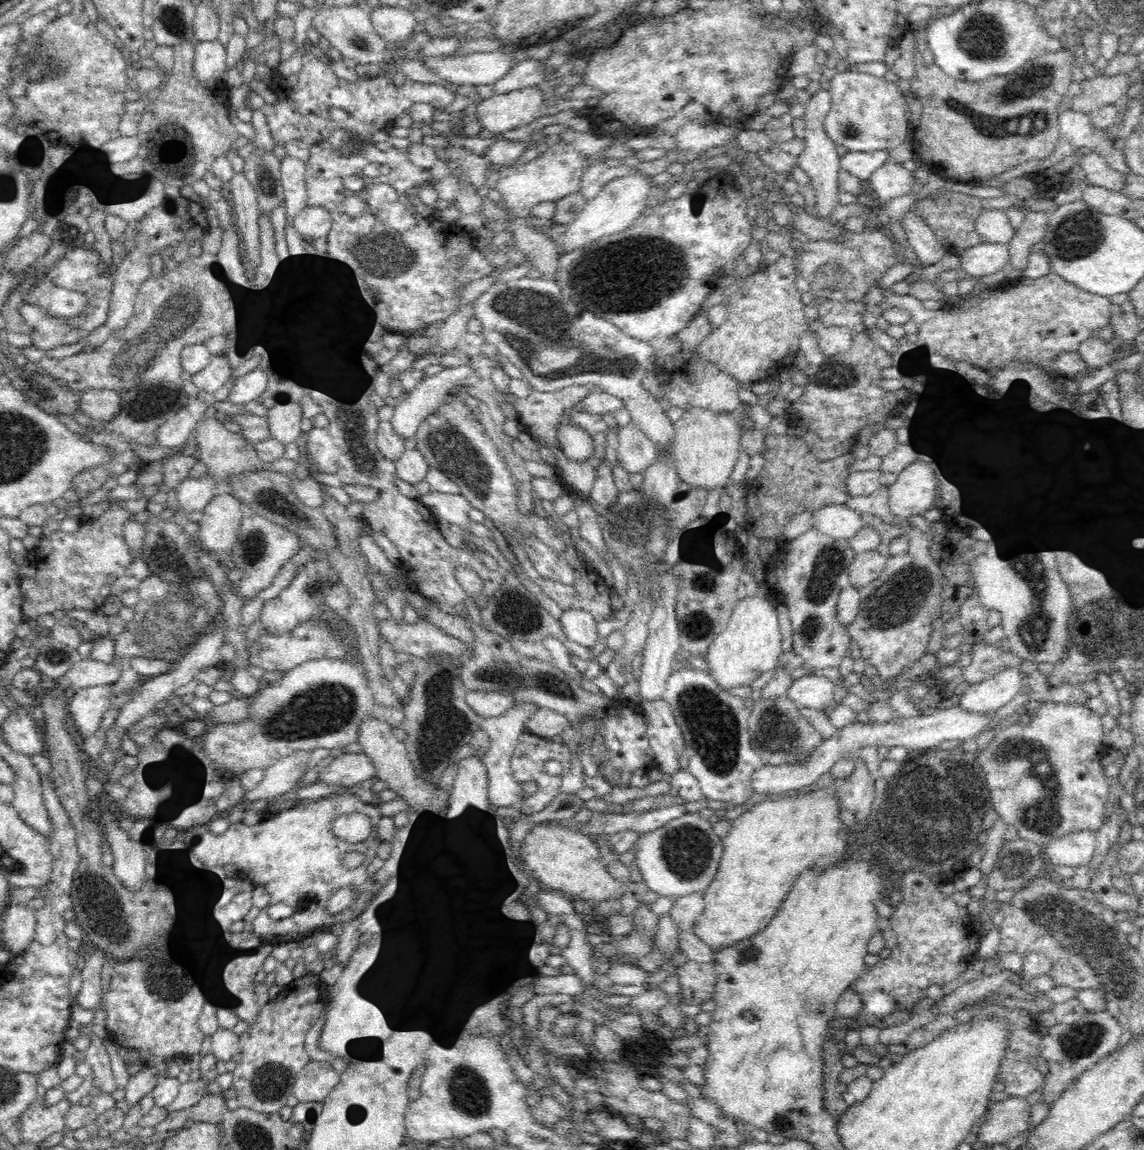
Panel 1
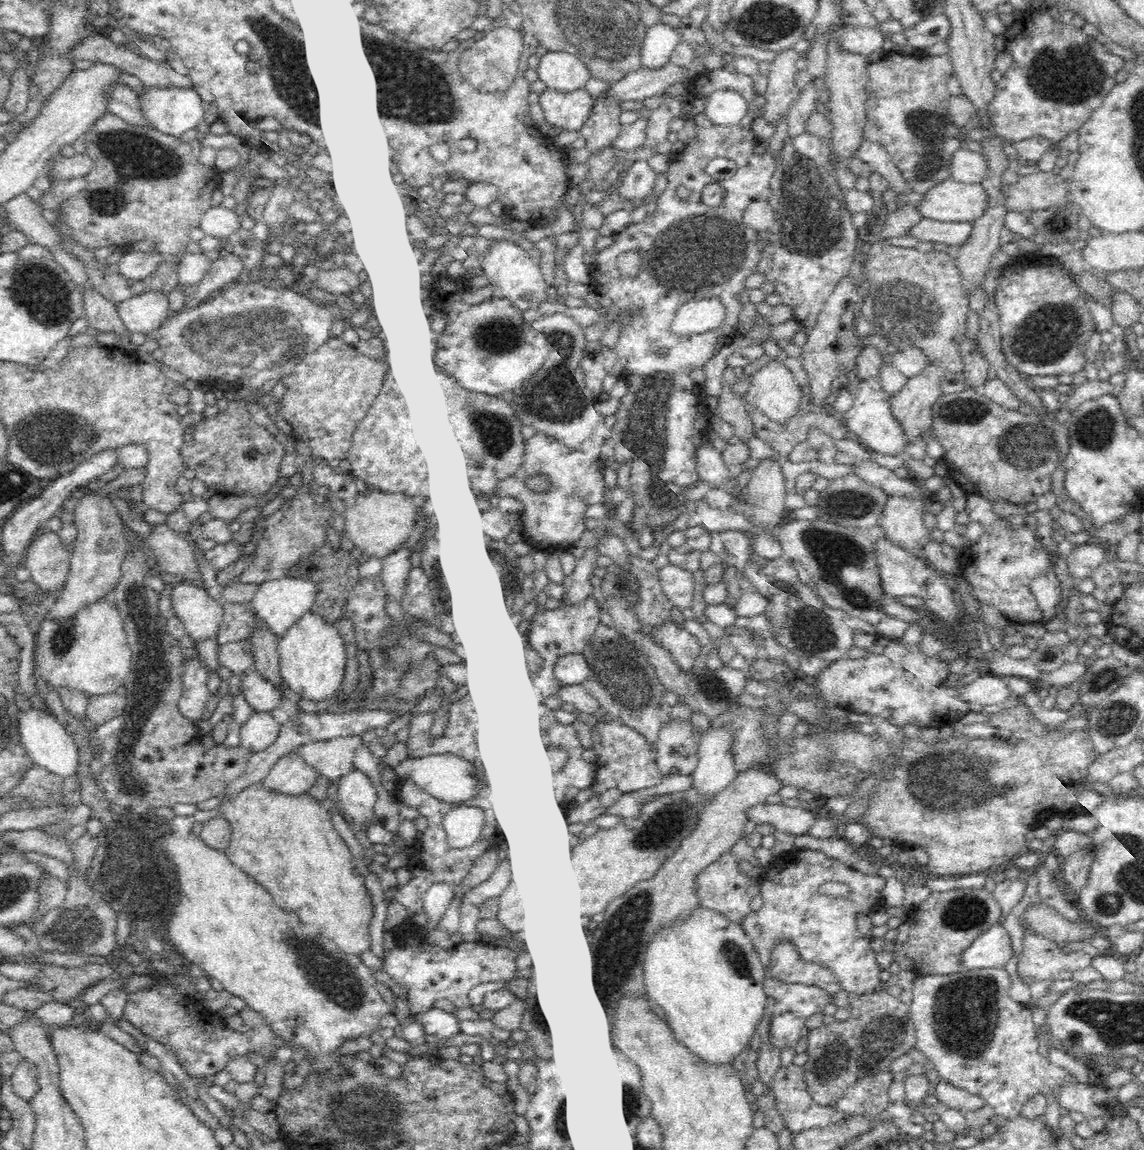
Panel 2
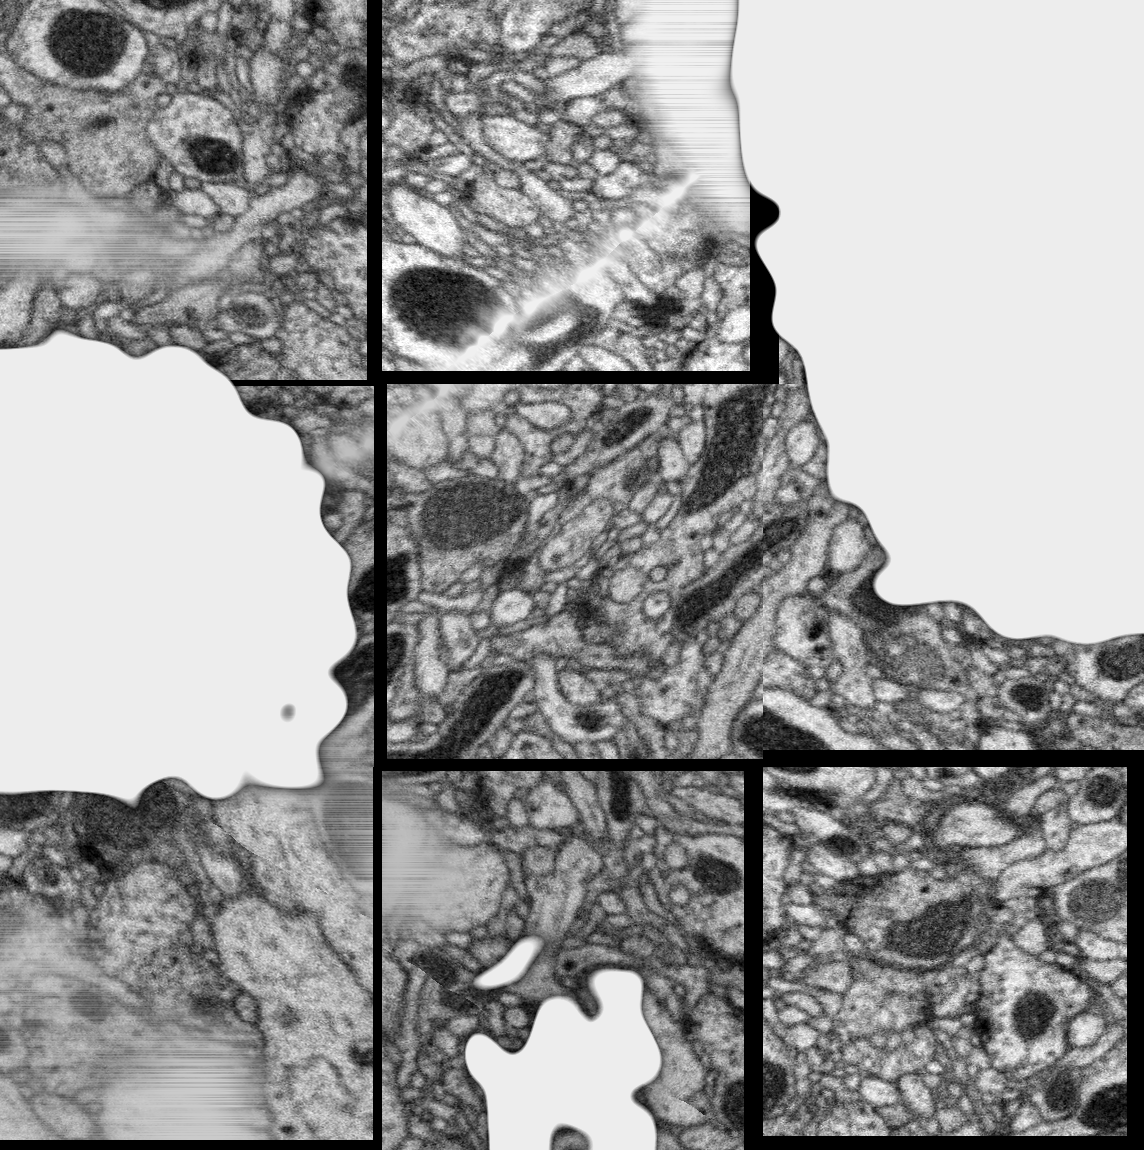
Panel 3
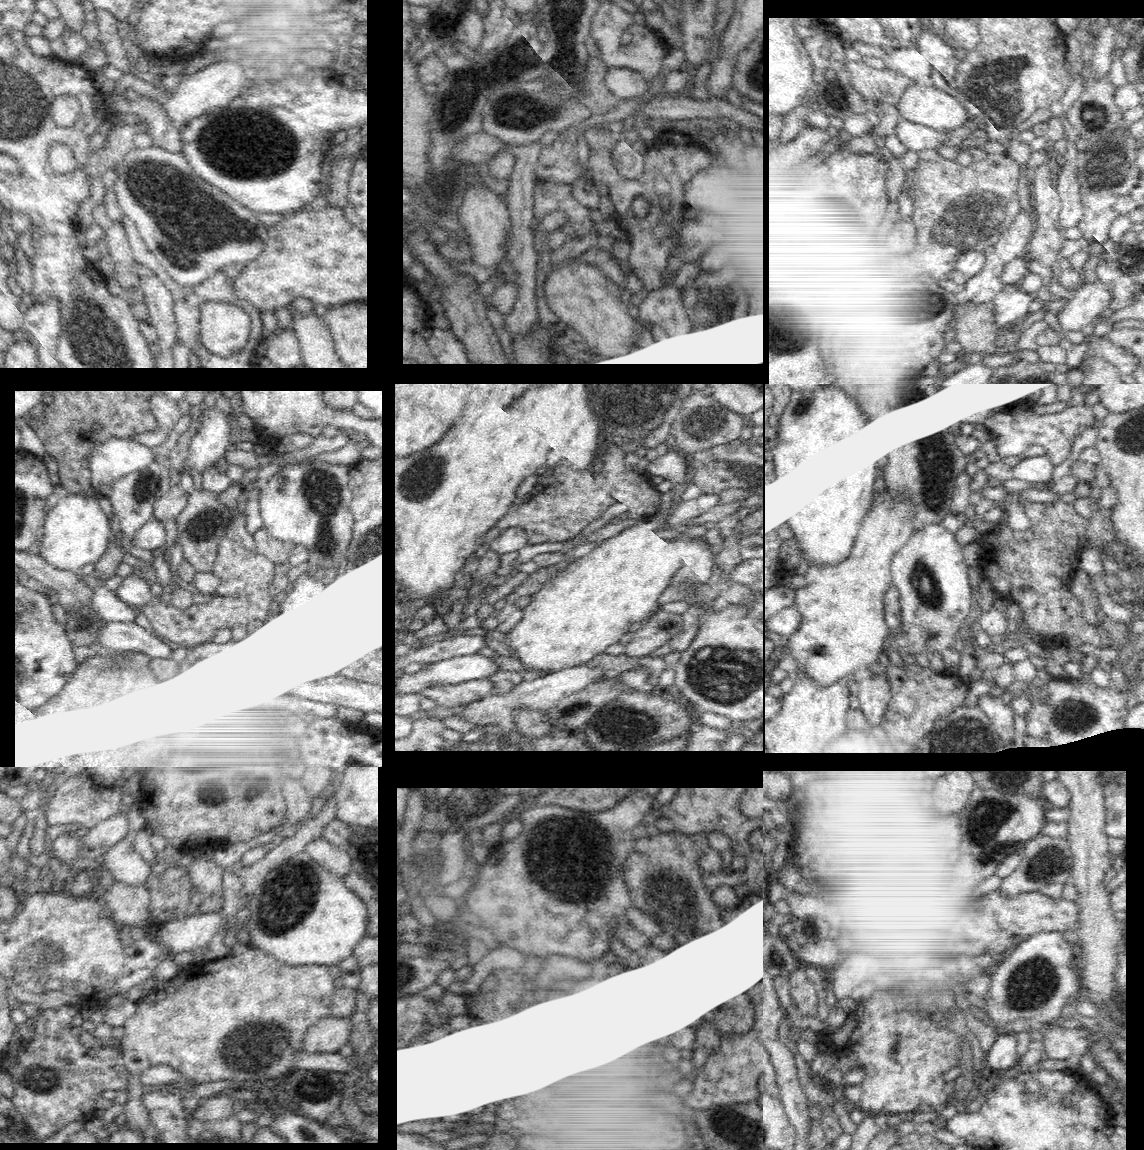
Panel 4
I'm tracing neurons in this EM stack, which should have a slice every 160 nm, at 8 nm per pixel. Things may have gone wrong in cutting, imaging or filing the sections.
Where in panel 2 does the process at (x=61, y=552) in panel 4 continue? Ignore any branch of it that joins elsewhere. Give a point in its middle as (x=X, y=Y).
(x=313, y=657)

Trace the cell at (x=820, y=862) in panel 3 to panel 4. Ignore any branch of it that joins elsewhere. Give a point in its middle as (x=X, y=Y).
(x=1029, y=1133)

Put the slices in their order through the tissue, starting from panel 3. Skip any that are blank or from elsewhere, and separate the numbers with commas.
3, 1, 4, 2

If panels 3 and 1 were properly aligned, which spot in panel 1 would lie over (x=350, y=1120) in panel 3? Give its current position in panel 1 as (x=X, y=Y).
(x=755, y=1102)

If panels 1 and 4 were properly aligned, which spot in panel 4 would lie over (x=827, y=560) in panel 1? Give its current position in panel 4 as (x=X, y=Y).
(x=138, y=489)

